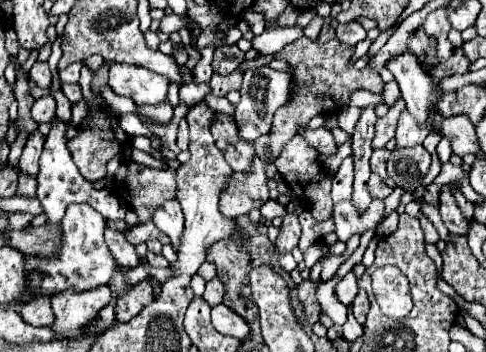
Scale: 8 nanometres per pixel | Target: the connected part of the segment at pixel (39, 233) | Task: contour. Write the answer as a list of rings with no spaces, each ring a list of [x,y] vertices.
[[[29,226],[23,230],[11,230],[7,234],[5,246],[19,250],[25,256],[31,254],[55,254],[61,242],[59,226]]]

